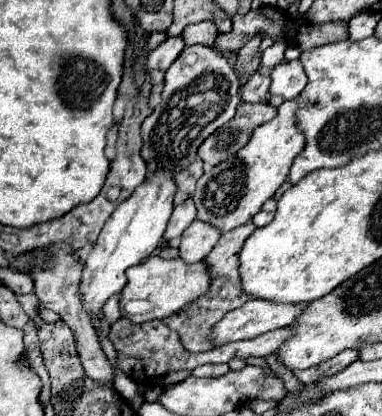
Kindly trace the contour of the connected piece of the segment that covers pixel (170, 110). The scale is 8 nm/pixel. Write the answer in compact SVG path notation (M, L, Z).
M205 45L183 49L165 73L161 103L143 123L143 159L153 163L159 171L179 173L183 167L193 163L199 145L235 115L235 107L241 101L237 93L239 77L223 53Z

